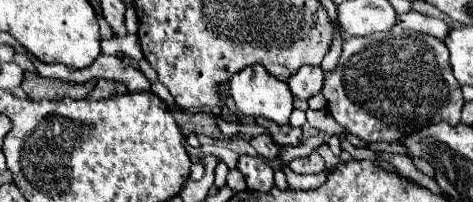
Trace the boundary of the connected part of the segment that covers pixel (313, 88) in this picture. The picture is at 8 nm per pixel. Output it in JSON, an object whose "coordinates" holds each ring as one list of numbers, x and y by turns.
{"coordinates":[[301,66,297,74,289,78,289,88,295,96,307,100,315,94,321,94,323,88,323,70,319,66]]}

